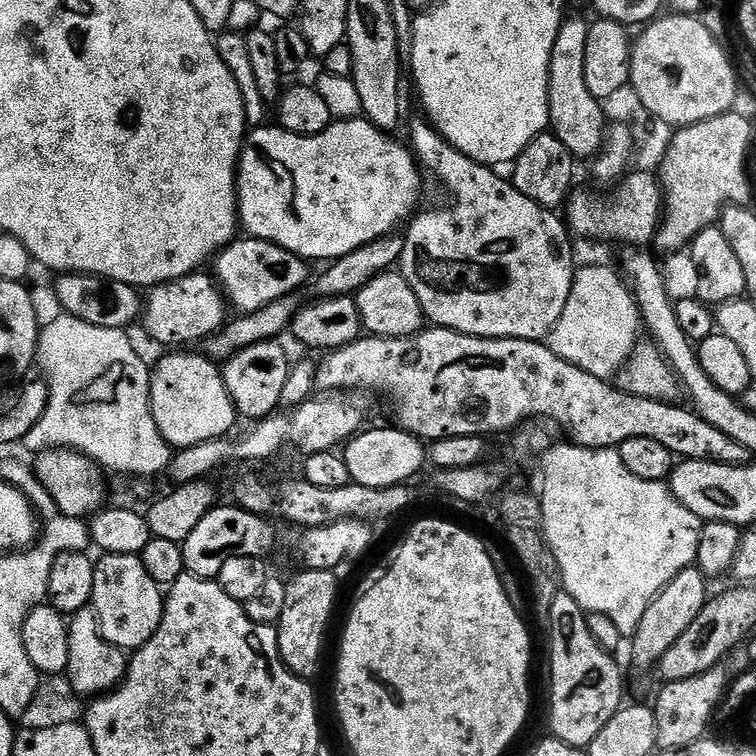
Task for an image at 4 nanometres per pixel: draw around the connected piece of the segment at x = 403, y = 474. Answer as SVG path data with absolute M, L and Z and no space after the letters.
M399 426L361 430L343 445L342 455L351 483L371 488L394 488L407 485L426 468L426 444L419 436Z

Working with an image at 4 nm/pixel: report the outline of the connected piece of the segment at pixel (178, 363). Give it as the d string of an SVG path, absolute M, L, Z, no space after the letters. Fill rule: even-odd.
M176 350L173 356L164 356L157 362L152 373L152 413L158 430L164 435L164 440L173 449L193 448L198 442L219 440L229 435L228 431L238 421L238 413L232 398L226 390L224 373L218 367L217 361L207 355L195 356L192 350Z

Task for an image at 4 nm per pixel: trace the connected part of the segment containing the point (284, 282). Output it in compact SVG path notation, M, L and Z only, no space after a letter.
M237 238L232 243L220 249L214 257L214 275L221 288L227 303L232 304L240 314L257 312L283 296L299 293L299 288L308 280L309 261L302 259L298 254L286 250L269 240L255 238Z

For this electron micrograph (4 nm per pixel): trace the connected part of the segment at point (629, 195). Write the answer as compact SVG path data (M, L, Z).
M629 171L609 192L612 192L609 196L577 190L571 193L566 204L566 220L571 231L577 237L597 236L600 240L625 240L625 245L628 246L651 245L655 241L656 233L660 231L666 207L659 175L655 171Z

